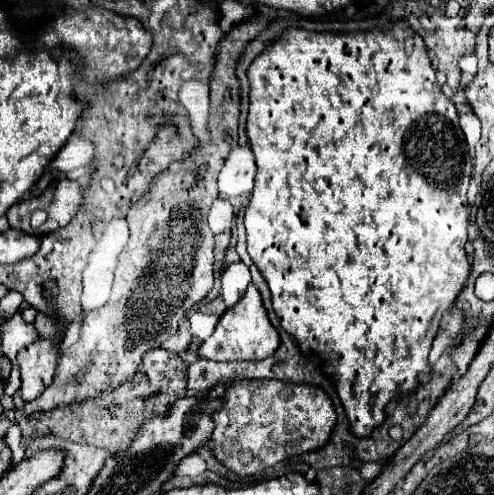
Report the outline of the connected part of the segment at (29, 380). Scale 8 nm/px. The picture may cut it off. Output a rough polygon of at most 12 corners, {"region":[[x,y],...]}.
{"region":[[37,314],[37,340],[17,354],[21,398],[37,398],[53,380],[49,316]]}

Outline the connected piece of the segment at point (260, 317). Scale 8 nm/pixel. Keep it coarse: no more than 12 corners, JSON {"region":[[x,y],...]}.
{"region":[[259,290],[225,310],[199,358],[263,360],[281,344]]}

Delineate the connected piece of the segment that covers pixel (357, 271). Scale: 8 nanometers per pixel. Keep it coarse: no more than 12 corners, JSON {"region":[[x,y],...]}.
{"region":[[405,24],[257,54],[247,252],[369,436],[467,284]]}

